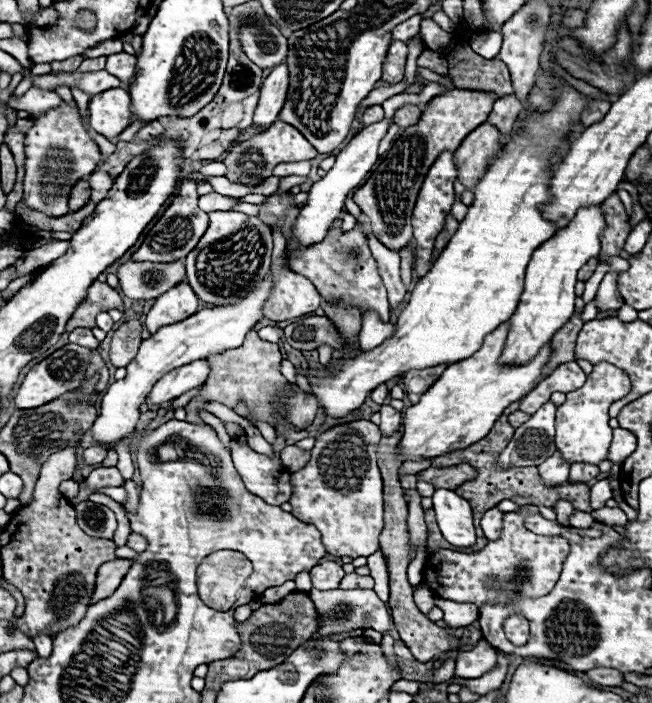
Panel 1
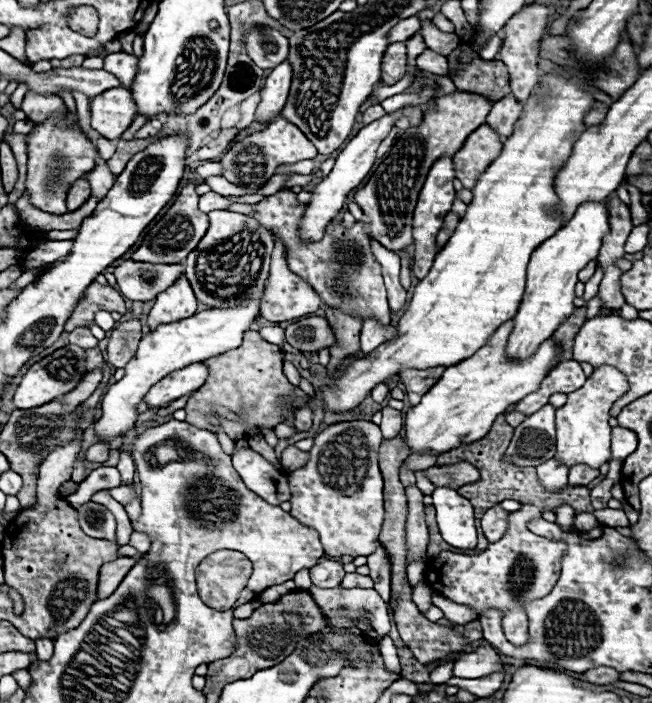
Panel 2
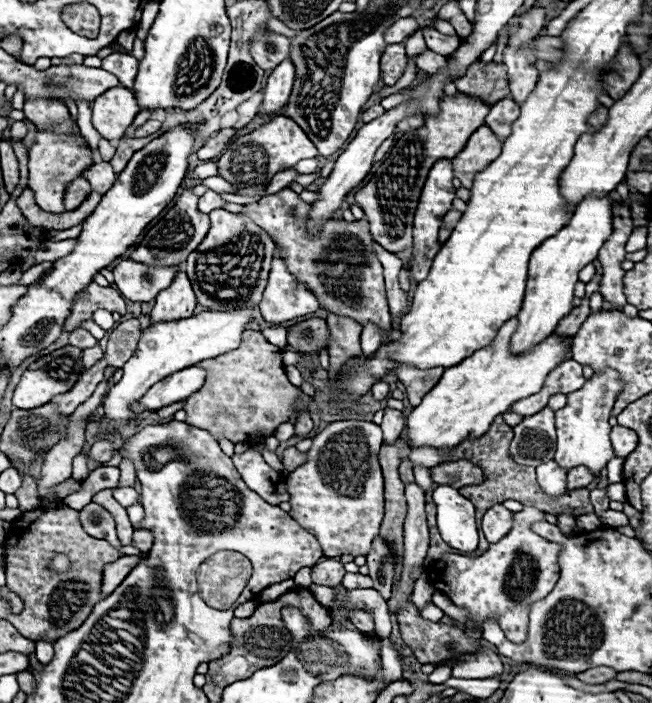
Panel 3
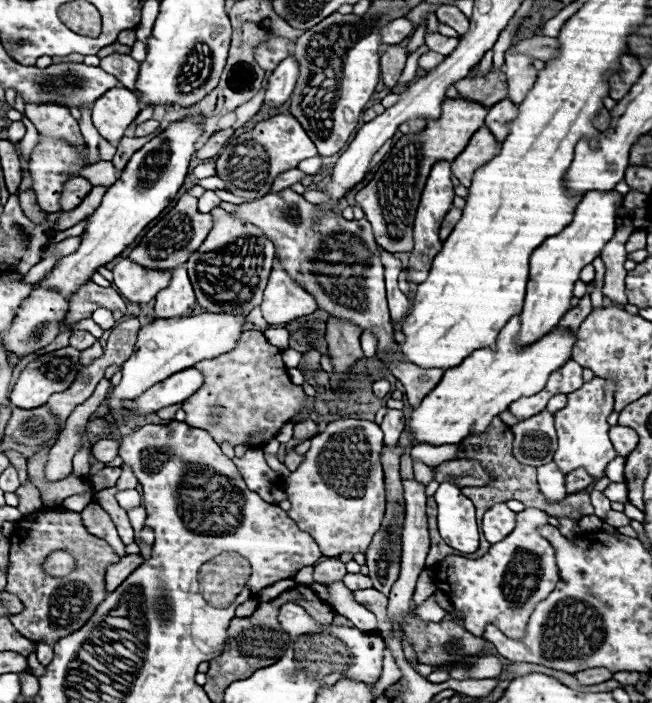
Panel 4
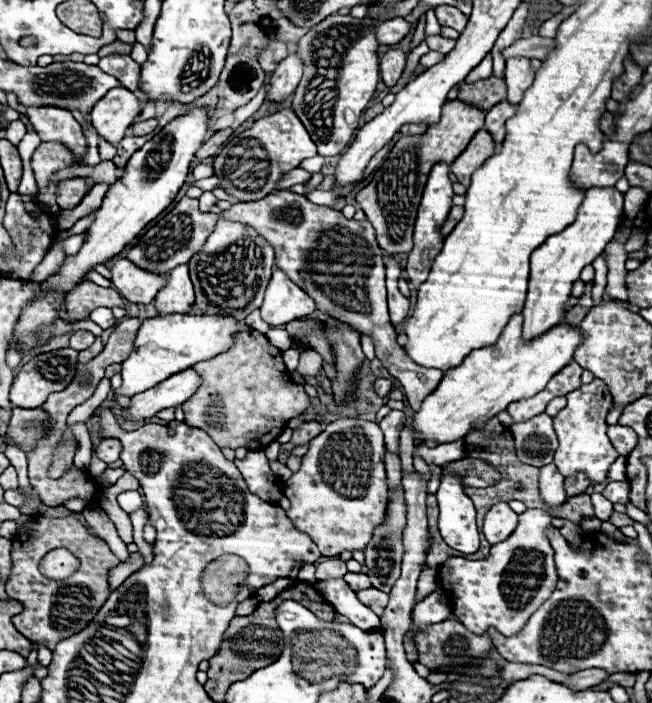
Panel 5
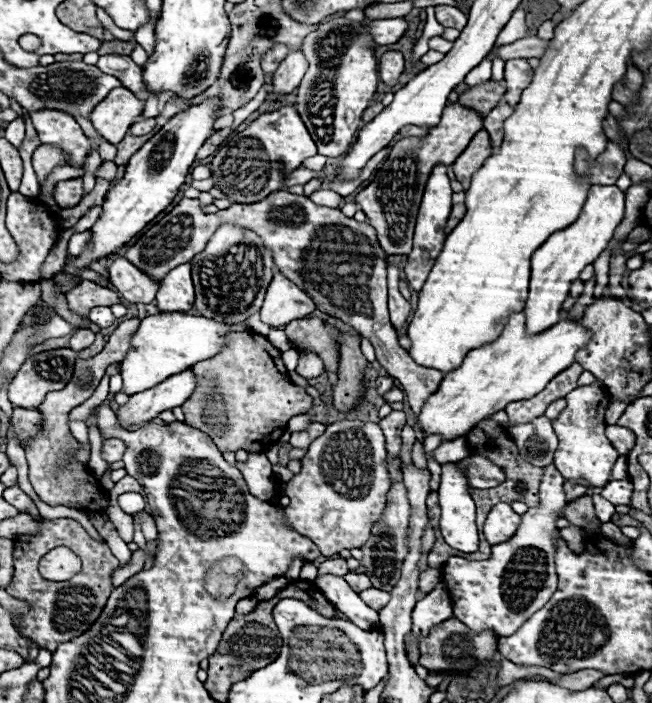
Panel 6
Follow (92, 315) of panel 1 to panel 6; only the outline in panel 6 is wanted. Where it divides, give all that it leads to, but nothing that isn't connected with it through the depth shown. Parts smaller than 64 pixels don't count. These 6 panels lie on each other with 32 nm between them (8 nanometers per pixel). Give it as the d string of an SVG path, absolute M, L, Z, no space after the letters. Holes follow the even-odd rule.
M82 280L82 284L76 286L74 290L70 290L66 294L66 298L68 298L70 310L76 312L78 316L86 316L96 306L112 306L112 304L120 302L120 298L114 290L98 286L90 280Z

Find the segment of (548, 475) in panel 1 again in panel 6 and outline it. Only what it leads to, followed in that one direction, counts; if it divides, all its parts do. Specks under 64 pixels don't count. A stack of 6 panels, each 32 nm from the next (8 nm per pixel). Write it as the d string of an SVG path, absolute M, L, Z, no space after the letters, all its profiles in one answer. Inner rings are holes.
M554 464L546 466L540 484L540 506L528 508L528 512L522 514L520 528L512 540L492 546L492 556L488 560L478 562L452 556L442 566L442 580L452 592L454 616L474 632L492 628L498 636L510 636L556 592L558 576L554 556L556 538L560 534L556 520L562 518L566 506L562 484L564 478Z

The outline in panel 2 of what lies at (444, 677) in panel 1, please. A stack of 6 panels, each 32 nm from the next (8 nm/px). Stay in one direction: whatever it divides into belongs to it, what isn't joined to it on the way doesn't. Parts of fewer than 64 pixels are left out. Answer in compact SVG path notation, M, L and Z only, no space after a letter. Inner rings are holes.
M444 662L438 668L434 668L430 672L430 682L432 684L444 684L444 682L448 682L452 678L452 664L454 662Z

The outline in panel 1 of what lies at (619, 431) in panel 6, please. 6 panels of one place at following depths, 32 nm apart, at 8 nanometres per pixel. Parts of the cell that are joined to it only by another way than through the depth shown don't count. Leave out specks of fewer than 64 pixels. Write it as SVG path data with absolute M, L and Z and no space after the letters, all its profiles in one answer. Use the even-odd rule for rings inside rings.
M616 428L608 460L616 462L616 464L622 464L634 450L636 450L636 436L630 430Z

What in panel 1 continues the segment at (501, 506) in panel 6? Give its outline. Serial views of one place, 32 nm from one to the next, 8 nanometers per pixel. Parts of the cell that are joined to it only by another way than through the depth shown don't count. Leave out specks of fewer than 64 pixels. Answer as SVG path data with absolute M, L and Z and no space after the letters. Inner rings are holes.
M496 506L482 516L482 530L484 530L484 536L488 540L500 538L500 534L502 534L502 518L504 518L504 512L500 512Z

